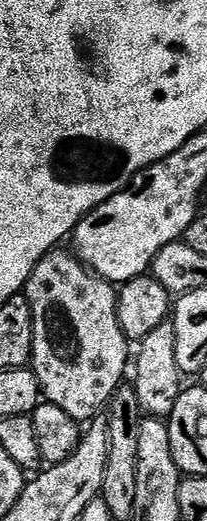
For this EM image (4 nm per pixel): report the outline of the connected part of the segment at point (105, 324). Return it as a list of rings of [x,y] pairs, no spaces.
[[[56,248],[51,253],[46,254],[43,259],[37,264],[37,268],[29,276],[25,287],[25,293],[31,311],[33,312],[33,348],[31,349],[30,365],[33,367],[37,380],[39,381],[39,389],[42,397],[46,401],[51,402],[57,408],[65,408],[65,412],[69,412],[69,416],[73,416],[76,422],[86,424],[90,418],[95,418],[99,414],[99,409],[106,407],[111,399],[115,397],[115,391],[119,389],[121,383],[124,381],[123,373],[128,373],[129,370],[129,354],[127,358],[127,346],[129,347],[129,339],[121,328],[119,317],[117,316],[117,304],[119,303],[119,296],[116,287],[110,282],[106,282],[100,278],[98,274],[92,274],[74,253],[68,252],[66,254],[63,248]]]

